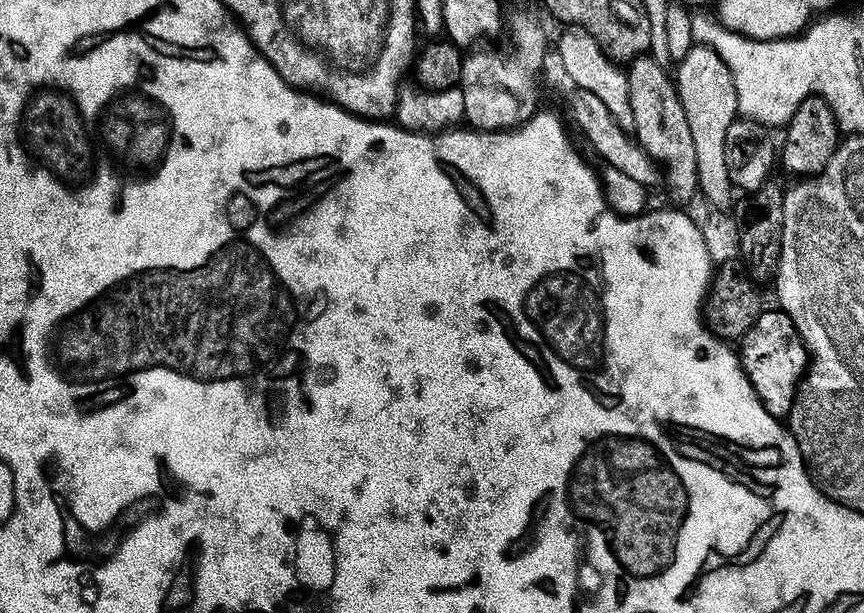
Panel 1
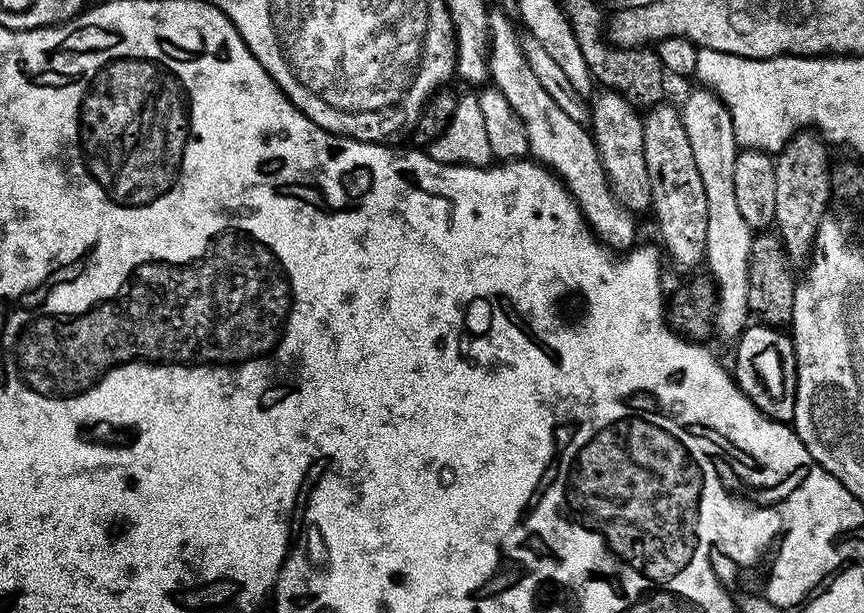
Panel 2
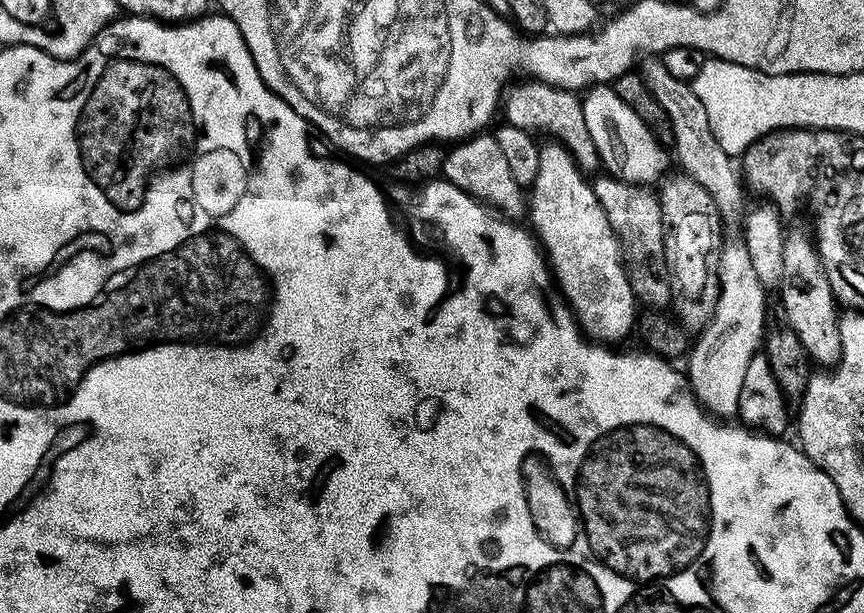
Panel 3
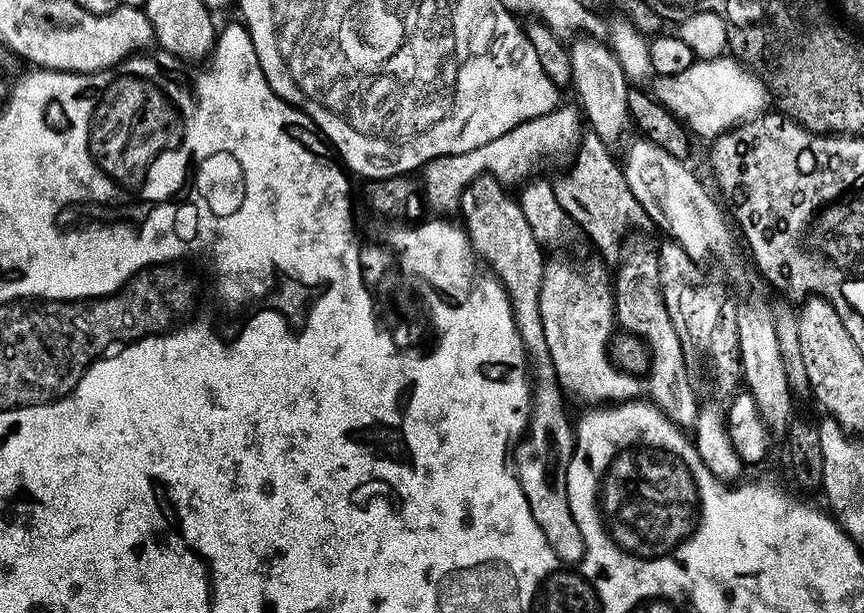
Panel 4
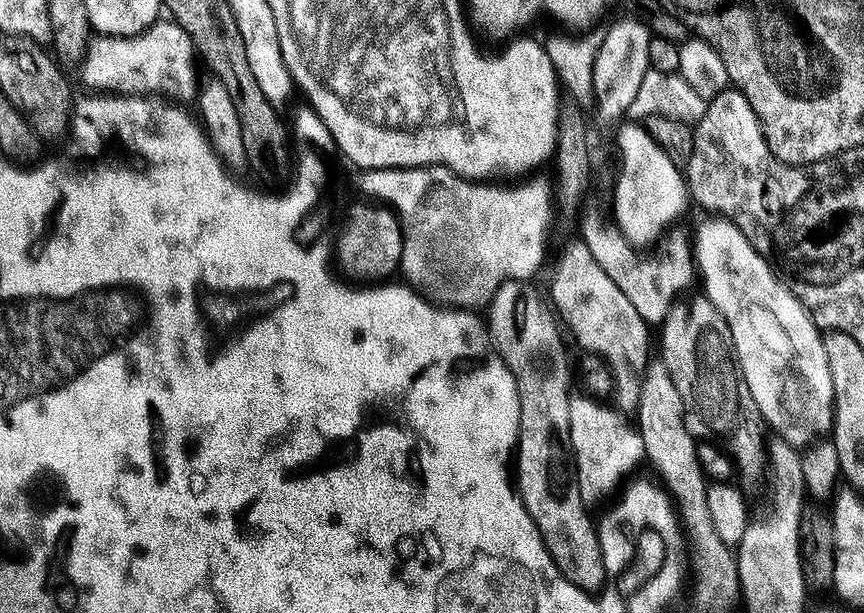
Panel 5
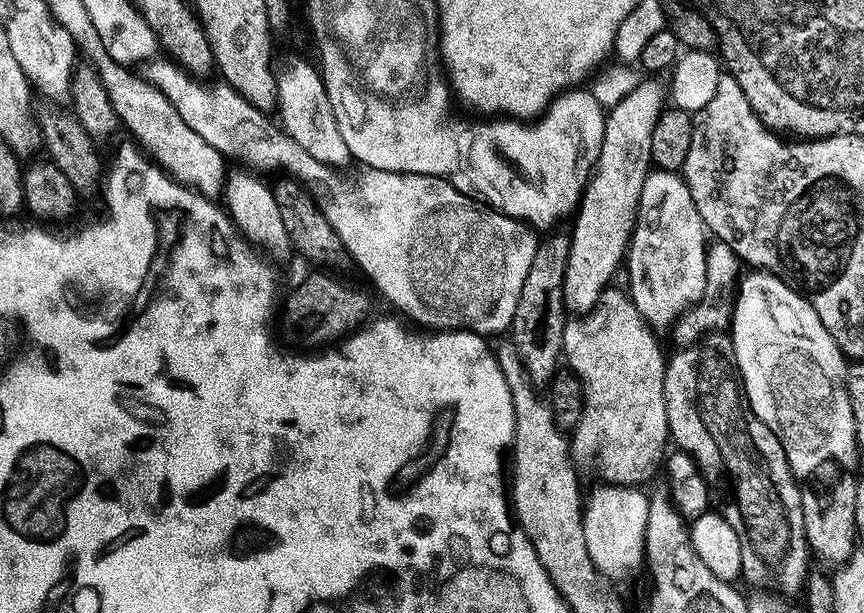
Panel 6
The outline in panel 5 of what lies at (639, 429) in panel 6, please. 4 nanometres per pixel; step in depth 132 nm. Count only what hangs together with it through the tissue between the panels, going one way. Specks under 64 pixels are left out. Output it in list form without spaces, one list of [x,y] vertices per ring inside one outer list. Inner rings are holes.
[[[573,238],[556,260],[556,269],[552,272],[550,304],[566,328],[568,323],[573,338],[581,344],[584,352],[593,352],[611,364],[612,377],[616,383],[615,407],[620,410],[635,409],[640,397],[641,378],[638,368],[636,372],[636,364],[643,365],[644,355],[648,352],[648,340],[644,337],[646,325],[638,310],[634,310],[630,298],[626,298],[626,294],[622,294],[622,290],[610,282],[606,270],[594,262],[594,254],[590,254],[579,238]]]

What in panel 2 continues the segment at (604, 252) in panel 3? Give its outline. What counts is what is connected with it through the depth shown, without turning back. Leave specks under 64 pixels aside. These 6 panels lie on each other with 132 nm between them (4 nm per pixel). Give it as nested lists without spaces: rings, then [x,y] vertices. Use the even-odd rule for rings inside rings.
[[[493,11],[488,18],[488,30],[490,33],[490,47],[488,50],[488,72],[491,83],[514,106],[514,114],[522,118],[522,126],[526,126],[526,138],[528,139],[528,151],[531,159],[537,164],[543,164],[560,177],[568,193],[576,200],[584,220],[589,228],[596,234],[597,240],[608,245],[613,250],[628,250],[637,243],[636,240],[636,220],[633,213],[625,210],[618,202],[618,198],[612,193],[612,187],[608,185],[608,179],[604,173],[604,167],[600,161],[600,155],[596,149],[596,143],[592,141],[591,131],[585,125],[574,122],[574,118],[569,118],[565,112],[558,107],[558,102],[546,94],[545,88],[538,82],[534,70],[530,70],[530,62],[524,53],[524,46],[521,37],[516,37],[516,32],[512,29],[512,24],[502,13]]]

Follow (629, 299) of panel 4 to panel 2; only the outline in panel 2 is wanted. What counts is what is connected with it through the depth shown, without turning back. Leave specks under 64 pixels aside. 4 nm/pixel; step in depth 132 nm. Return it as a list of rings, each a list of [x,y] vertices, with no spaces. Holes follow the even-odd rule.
[[[607,90],[591,101],[592,119],[590,131],[592,141],[600,155],[608,185],[622,207],[633,214],[648,212],[652,207],[650,174],[646,170],[646,146],[644,145],[644,122],[641,113],[626,102],[617,92]]]

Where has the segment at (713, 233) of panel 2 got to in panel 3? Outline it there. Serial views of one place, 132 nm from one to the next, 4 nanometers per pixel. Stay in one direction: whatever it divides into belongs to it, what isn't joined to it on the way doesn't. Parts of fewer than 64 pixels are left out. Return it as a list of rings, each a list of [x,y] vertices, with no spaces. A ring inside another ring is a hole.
[[[743,242],[725,243],[720,250],[720,297],[716,309],[712,312],[712,321],[695,337],[690,351],[687,353],[688,368],[686,375],[688,387],[705,410],[716,418],[732,418],[739,413],[738,398],[742,394],[742,382],[746,378],[746,366],[750,366],[750,358],[761,351],[764,343],[766,323],[764,324],[764,295],[766,289],[761,284],[758,274],[754,274],[754,266],[750,262],[750,254]]]

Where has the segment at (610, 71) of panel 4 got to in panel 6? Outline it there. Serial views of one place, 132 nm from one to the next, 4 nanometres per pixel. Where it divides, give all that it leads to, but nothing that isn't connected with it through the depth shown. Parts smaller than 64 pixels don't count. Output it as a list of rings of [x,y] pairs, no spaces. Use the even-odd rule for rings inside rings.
[[[649,171],[636,211],[636,226],[628,242],[626,269],[630,298],[653,329],[661,330],[668,323],[669,327],[703,298],[707,278],[704,236],[702,214],[698,214],[698,206],[694,206],[694,198],[683,175]]]

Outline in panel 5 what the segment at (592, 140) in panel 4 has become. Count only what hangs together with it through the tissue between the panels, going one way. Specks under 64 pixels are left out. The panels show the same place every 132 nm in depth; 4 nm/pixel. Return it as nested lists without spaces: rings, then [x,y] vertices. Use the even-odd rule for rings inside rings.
[[[586,212],[579,217],[581,220],[578,236],[588,247],[590,254],[594,254],[594,262],[598,262],[598,266],[606,270],[610,282],[614,282],[614,286],[618,286],[618,290],[622,290],[622,294],[630,298],[630,303],[634,310],[638,310],[645,325],[663,325],[664,316],[673,301],[685,291],[683,288],[697,275],[693,257],[684,256],[682,249],[664,243],[659,245],[661,248],[657,252],[648,253],[650,251],[641,250],[629,242],[611,219],[604,220],[602,213]]]

